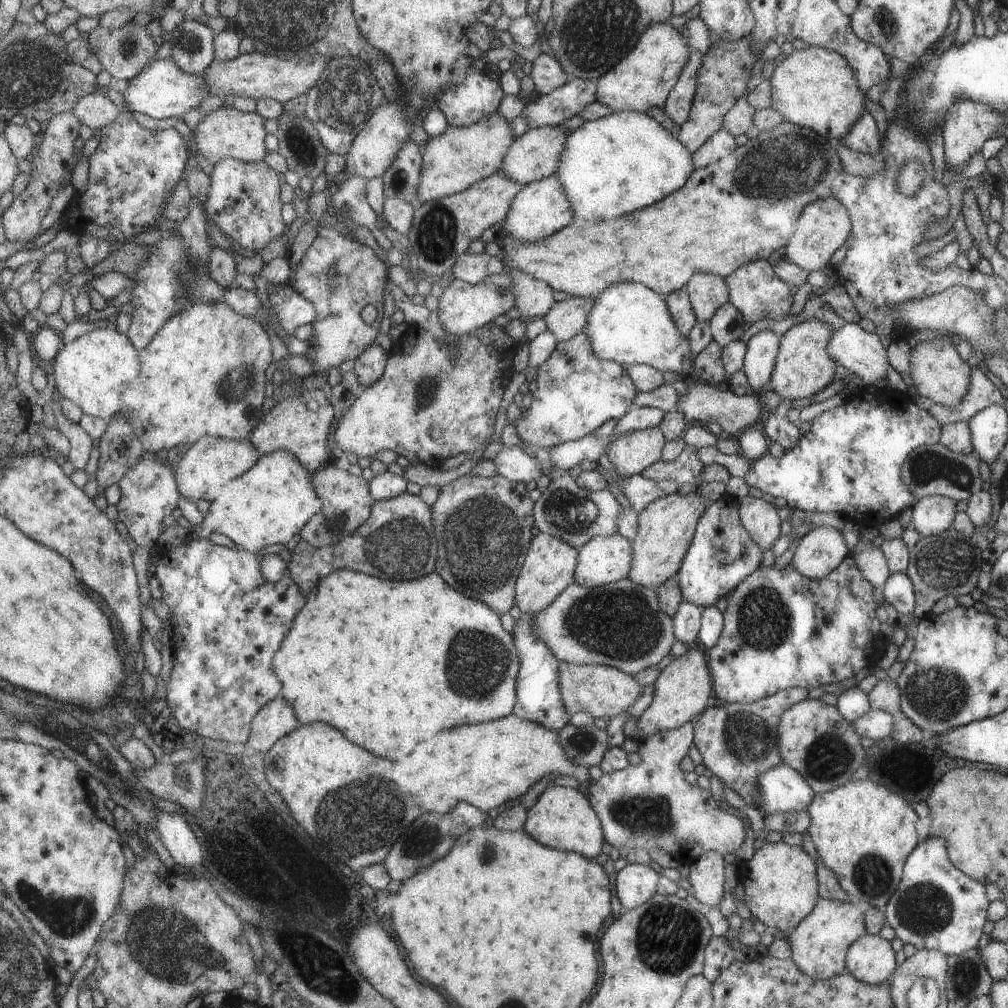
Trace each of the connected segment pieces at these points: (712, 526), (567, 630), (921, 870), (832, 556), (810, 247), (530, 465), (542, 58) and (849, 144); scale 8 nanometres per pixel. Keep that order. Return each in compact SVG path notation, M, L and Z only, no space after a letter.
M721 495L702 513L688 552L676 572L682 600L700 607L713 605L760 566L762 551L741 524L739 500L731 495Z
M627 577L593 589L573 582L557 595L543 611L532 616L532 631L550 648L558 660L576 665L601 665L621 669L634 675L644 668L655 667L673 644L673 624L659 608L656 589L642 587Z
M926 837L908 854L901 882L882 909L887 924L903 945L956 955L977 946L985 912L988 912L987 904L983 883L968 877L952 863L946 851L946 840Z
M813 527L800 538L790 563L803 577L816 581L828 575L849 554L848 549L839 529Z
M832 194L825 198L818 198L801 209L796 230L784 246L783 258L807 272L824 268L828 265L833 252L846 241L845 238L849 235L849 216L844 204L840 204Z
M504 445L492 461L495 462L497 475L513 482L535 481L541 475L539 461L528 456L519 446Z
M541 53L533 60L529 75L534 82L534 91L540 95L555 90L569 79L559 61L545 53Z
M865 112L839 142L850 151L872 155L880 150L880 132L877 130L873 117Z

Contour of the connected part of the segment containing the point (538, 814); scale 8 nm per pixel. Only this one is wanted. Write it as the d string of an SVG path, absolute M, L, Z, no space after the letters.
M549 784L537 797L535 804L526 810L526 819L523 830L533 840L546 847L573 851L586 859L601 859L601 824L597 813L591 810L591 805L586 796L577 789Z

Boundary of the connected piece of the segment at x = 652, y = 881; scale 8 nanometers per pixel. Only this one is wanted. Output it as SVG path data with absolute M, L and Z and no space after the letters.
M626 864L615 873L615 896L623 910L635 908L655 895L657 875L649 865L640 864Z

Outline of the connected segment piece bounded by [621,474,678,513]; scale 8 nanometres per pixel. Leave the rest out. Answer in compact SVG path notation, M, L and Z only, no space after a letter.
M640 474L624 477L624 488L621 491L636 513L642 511L650 502L673 494L677 491L676 482L646 479Z

